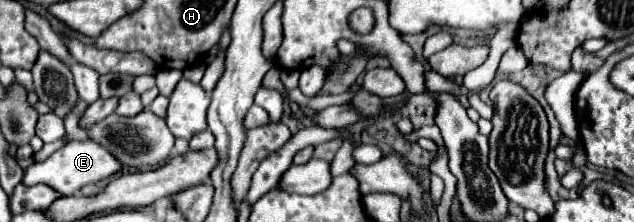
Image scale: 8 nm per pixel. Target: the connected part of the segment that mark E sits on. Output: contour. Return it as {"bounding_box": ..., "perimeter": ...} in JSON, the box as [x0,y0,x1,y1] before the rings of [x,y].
{"bounding_box":[23,140,121,196],"perimeter":[[[85,140],[85,142],[67,142],[61,150],[53,152],[47,160],[37,162],[33,166],[29,166],[25,170],[25,178],[23,184],[25,186],[35,186],[35,184],[45,184],[55,188],[59,194],[69,196],[75,194],[77,190],[81,190],[87,184],[95,184],[101,182],[105,178],[109,178],[111,174],[115,174],[121,168],[121,164],[113,158],[113,154],[107,154],[107,150],[103,146],[99,146],[93,140]]]}

